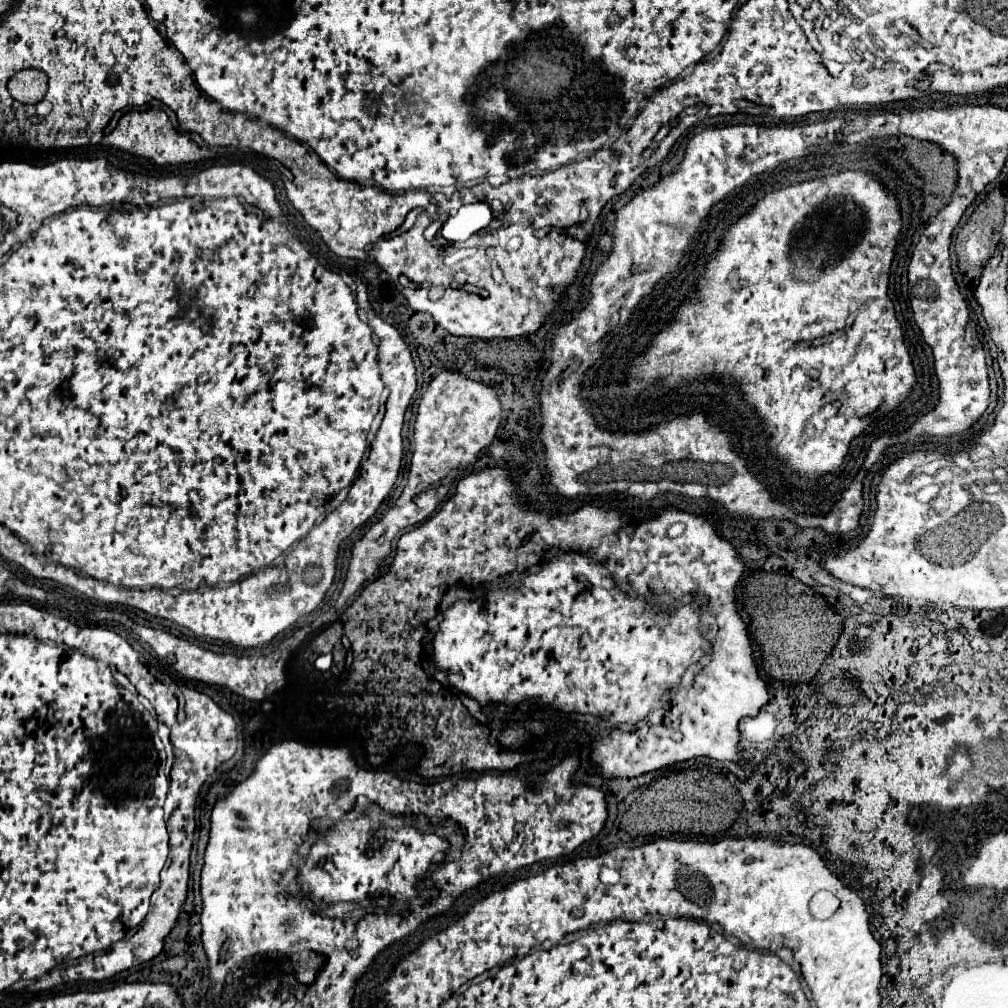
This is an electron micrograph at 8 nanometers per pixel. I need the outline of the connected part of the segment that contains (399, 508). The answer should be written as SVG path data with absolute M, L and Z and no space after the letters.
M441 372L439 376L433 378L417 410L415 450L409 466L407 486L403 494L395 500L395 506L375 526L369 528L363 540L359 540L353 546L353 558L349 564L345 586L341 590L339 600L335 602L335 610L327 614L327 622L335 616L337 610L341 610L347 604L347 600L355 592L363 588L365 580L371 578L381 568L381 562L391 554L393 538L405 532L409 526L423 522L423 518L427 520L437 510L437 506L445 498L445 494L435 494L441 480L457 466L475 464L477 454L491 444L499 420L501 420L501 404L493 388L451 372Z

